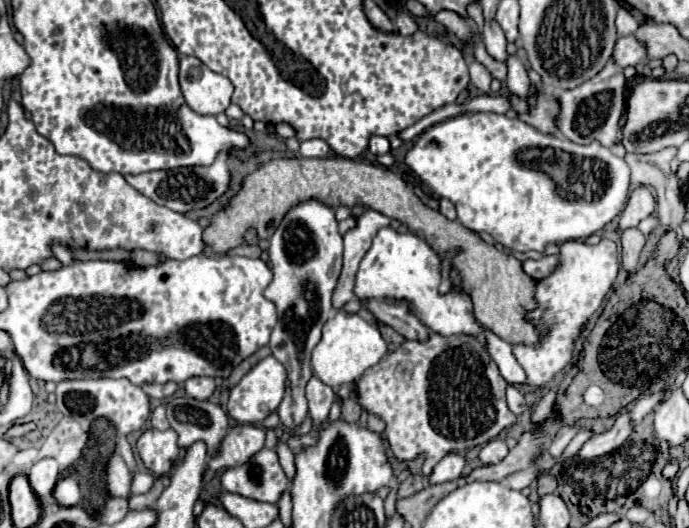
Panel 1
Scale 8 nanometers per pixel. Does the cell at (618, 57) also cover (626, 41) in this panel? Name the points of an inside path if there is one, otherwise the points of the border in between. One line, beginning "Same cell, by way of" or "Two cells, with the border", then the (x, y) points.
Same cell, by way of (622, 49)

